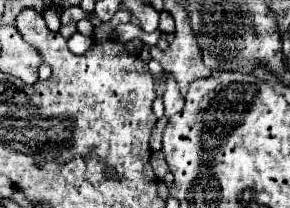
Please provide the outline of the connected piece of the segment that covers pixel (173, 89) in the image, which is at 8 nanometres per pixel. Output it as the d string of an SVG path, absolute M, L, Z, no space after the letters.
M165 71L165 77L167 77L167 87L165 87L165 93L163 93L163 103L165 103L165 115L171 117L175 113L179 113L183 109L183 95L179 93L179 85L177 81Z

